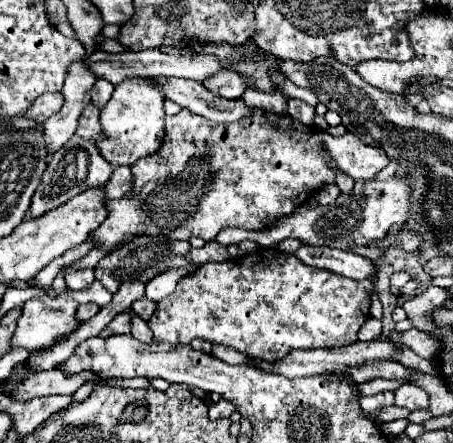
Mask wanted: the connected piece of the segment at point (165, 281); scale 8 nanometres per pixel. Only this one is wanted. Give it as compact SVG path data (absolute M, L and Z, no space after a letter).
M187 264L187 266L183 266L183 268L177 268L175 272L163 272L163 276L155 276L155 280L149 280L149 282L147 282L147 292L145 292L145 296L151 298L151 300L155 300L155 302L167 298L169 294L173 294L177 282L179 282L181 278L185 278L187 274L195 272L195 270L197 270L195 264Z

